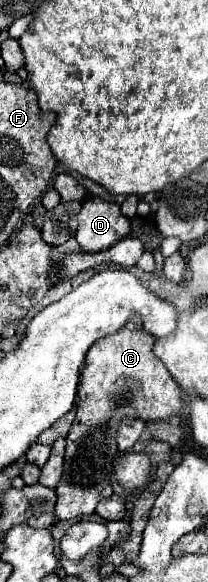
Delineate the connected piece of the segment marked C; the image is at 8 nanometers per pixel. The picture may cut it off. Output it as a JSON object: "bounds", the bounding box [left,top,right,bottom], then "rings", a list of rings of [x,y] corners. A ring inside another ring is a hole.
{"bounds":[55,316,183,520],"rings":[[[137,316],[113,336],[105,336],[89,348],[75,406],[77,416],[67,434],[63,476],[55,488],[55,514],[59,520],[91,516],[97,504],[113,494],[111,470],[117,456],[117,428],[123,418],[157,422],[183,410],[181,388],[171,380],[165,364],[153,354],[153,336],[141,328]]]}

